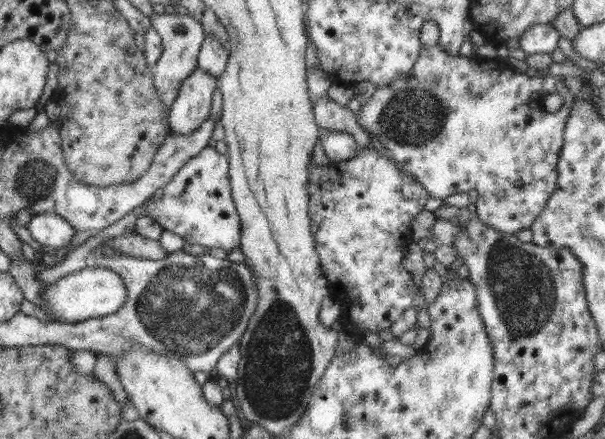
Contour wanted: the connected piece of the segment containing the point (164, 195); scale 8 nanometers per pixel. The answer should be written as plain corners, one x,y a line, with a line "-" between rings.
211,146
205,147
177,171
173,179
160,187
151,198
145,201
145,215
157,221
163,230
172,231
189,243
197,243
209,248
224,249
231,252
240,245
241,224
239,214
232,198
229,175
228,154
218,153

